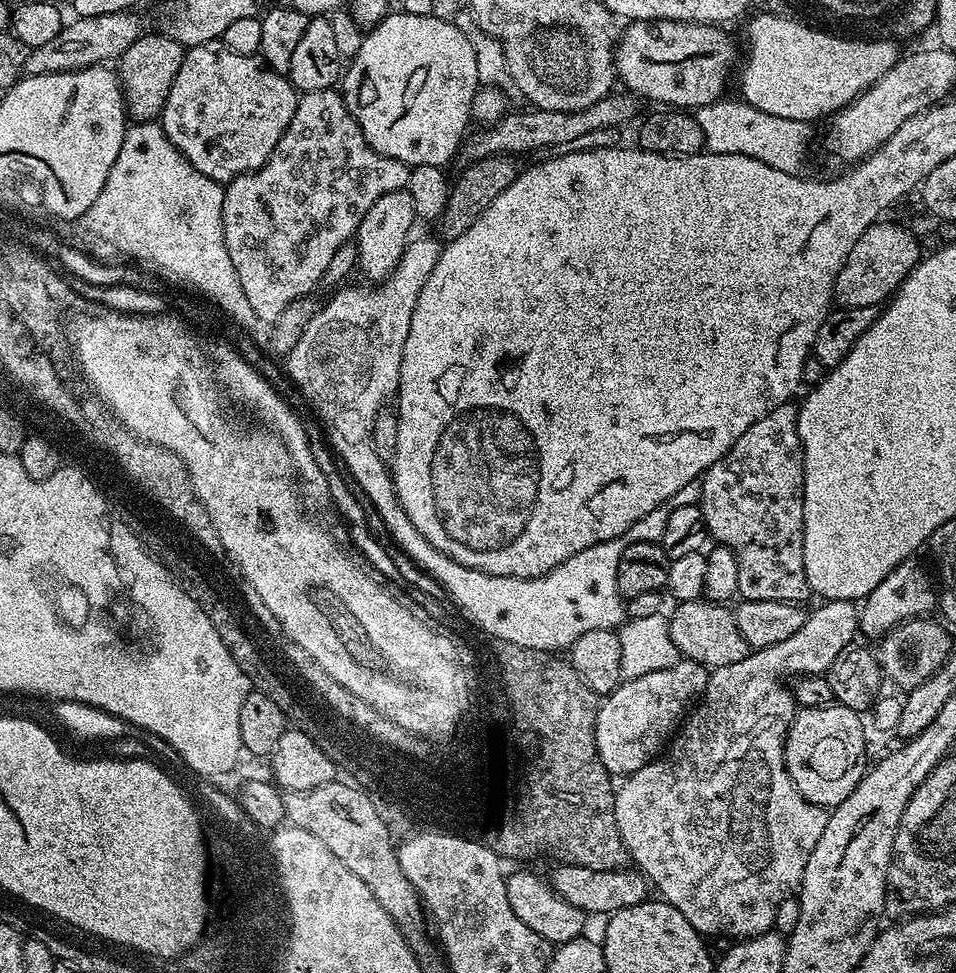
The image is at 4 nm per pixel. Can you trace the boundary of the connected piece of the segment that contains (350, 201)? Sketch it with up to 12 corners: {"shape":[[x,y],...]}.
{"shape":[[336,88],[303,93],[227,181],[224,245],[257,321],[312,296],[409,165]]}

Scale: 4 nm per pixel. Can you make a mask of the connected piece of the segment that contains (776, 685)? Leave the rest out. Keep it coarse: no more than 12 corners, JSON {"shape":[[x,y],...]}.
{"shape":[[825,600],[711,669],[615,789],[631,863],[701,934],[769,931],[829,809],[784,765]]}

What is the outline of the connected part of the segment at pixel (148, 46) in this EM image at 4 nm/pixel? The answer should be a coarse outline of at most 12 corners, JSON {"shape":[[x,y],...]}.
{"shape":[[142,34],[118,61],[133,121],[166,106],[184,45]]}

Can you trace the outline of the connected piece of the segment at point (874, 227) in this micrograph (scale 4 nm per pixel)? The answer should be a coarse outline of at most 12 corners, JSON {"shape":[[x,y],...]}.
{"shape":[[871,224],[838,270],[839,307],[883,305],[922,259],[900,224]]}

